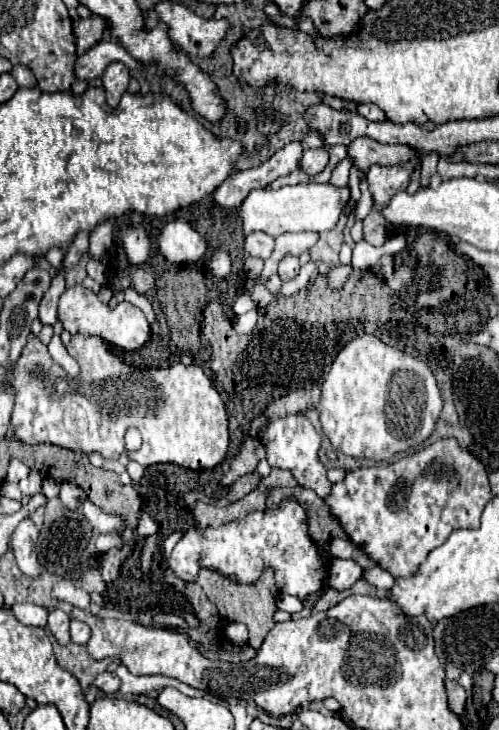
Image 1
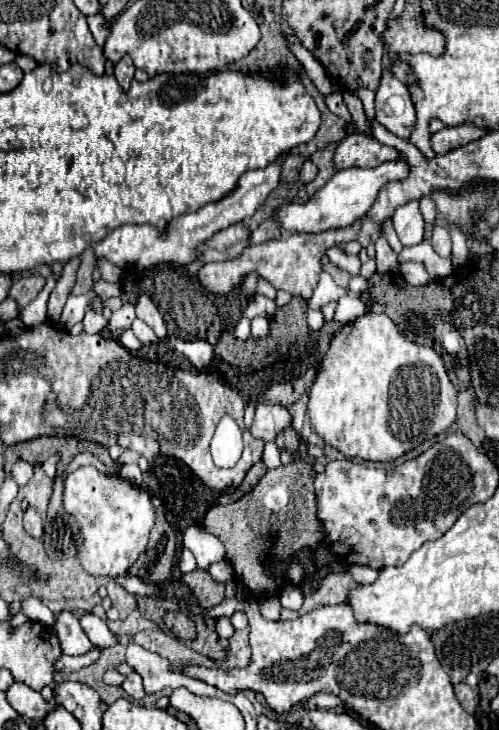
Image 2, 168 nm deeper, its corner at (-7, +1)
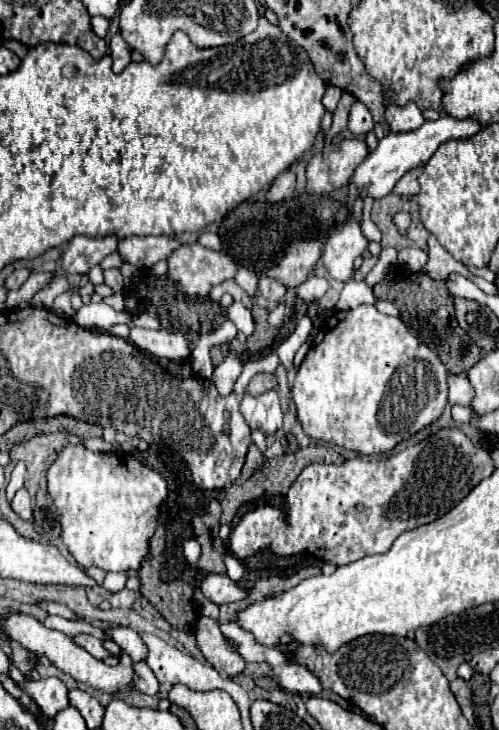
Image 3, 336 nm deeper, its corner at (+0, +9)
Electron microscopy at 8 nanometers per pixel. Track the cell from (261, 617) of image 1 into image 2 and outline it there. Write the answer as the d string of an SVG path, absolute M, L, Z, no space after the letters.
M295 459L287 465L279 465L263 475L255 489L229 505L215 505L207 511L203 527L223 541L227 549L227 561L233 565L235 575L251 595L263 595L275 591L275 581L265 575L263 559L269 553L275 561L291 557L303 547L311 547L323 541L321 523L317 523L315 511L315 469L303 459Z

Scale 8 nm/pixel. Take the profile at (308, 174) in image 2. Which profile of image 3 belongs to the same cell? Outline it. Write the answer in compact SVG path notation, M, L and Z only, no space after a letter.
M290 167L274 179L274 183L268 191L268 201L278 203L284 199L290 199L294 195L294 189L296 189L296 173L294 173L294 167Z

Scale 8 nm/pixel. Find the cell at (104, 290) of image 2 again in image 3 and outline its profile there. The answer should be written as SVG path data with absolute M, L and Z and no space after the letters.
M106 269L104 271L104 285L108 285L112 291L122 291L124 277L118 269Z

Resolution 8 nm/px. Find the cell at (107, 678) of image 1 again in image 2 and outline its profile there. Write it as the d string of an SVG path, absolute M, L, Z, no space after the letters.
M137 673L127 675L127 679L123 681L123 689L133 697L133 699L143 699L145 697L145 689L143 689L143 679Z

